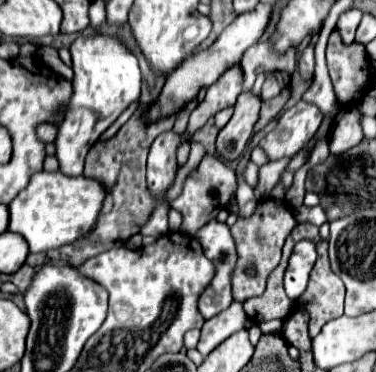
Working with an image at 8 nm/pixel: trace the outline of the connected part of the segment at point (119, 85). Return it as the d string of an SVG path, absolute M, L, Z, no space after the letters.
M101 33L89 37L77 37L71 45L73 59L73 95L69 99L69 107L65 119L59 125L59 133L55 139L55 157L59 161L59 171L65 175L81 175L83 161L91 145L99 139L99 135L115 123L115 119L139 99L141 93L141 71L137 57L129 53L129 49Z

